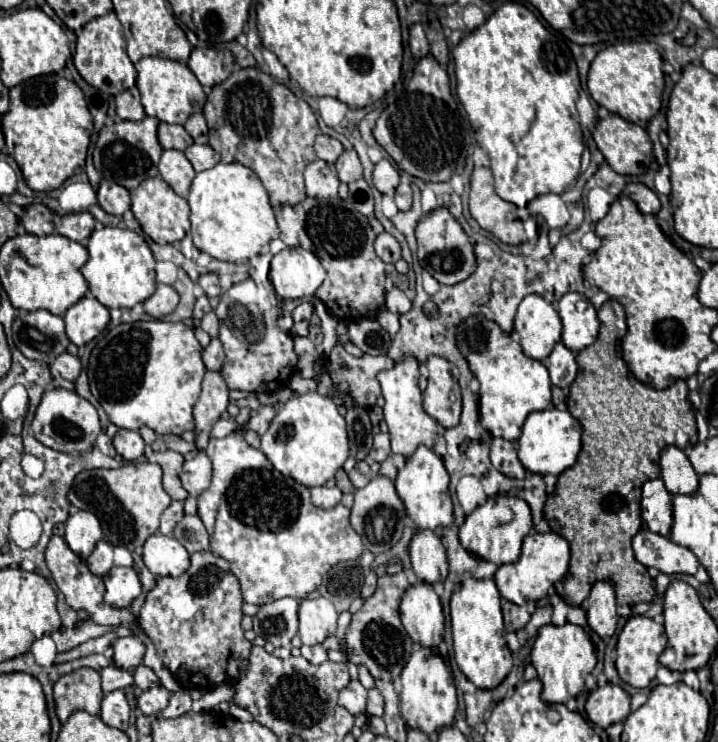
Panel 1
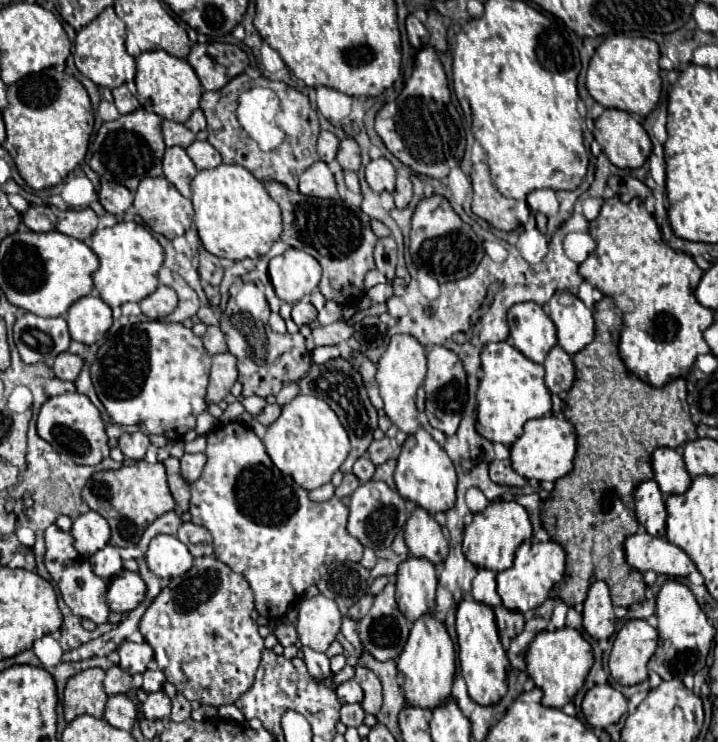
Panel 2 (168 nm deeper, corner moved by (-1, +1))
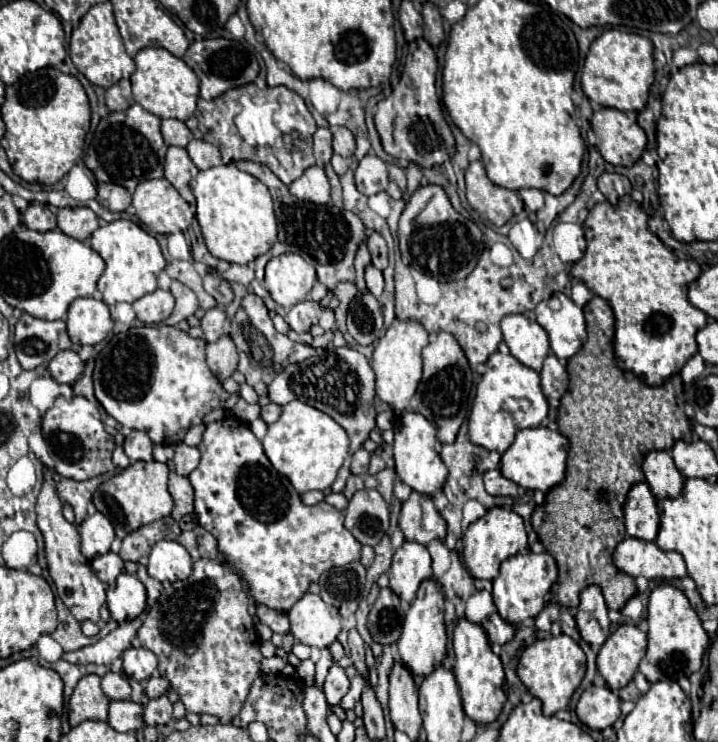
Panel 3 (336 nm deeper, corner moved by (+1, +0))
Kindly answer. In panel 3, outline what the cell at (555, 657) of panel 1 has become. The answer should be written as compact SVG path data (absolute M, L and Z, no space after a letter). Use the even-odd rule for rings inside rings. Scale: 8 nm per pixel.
M558 635L558 637L546 637L534 641L530 647L524 649L520 661L518 661L518 677L520 681L528 687L528 691L542 701L542 711L546 715L554 715L560 709L566 709L572 693L580 685L586 673L586 655L580 649L580 645L568 637L568 635Z

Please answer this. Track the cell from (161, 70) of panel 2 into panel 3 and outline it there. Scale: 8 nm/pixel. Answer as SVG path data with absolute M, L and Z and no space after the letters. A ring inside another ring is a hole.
M146 47L136 57L136 71L132 73L132 95L138 105L158 115L160 119L186 121L194 115L198 103L198 77L194 71L176 55L162 47Z

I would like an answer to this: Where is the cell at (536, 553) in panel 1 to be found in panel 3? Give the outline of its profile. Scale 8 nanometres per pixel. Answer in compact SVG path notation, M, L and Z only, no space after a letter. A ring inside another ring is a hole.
M526 553L526 555L512 555L510 559L506 559L500 565L500 575L492 581L494 589L492 589L492 597L494 597L494 605L500 613L500 617L512 625L522 623L526 617L536 617L544 603L546 603L546 593L550 591L552 583L558 577L558 567L556 561L550 553Z

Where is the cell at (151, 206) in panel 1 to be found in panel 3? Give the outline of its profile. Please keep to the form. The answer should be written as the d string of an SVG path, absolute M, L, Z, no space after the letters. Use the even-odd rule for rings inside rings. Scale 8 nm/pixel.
M148 179L138 183L132 205L136 217L154 233L180 233L194 221L192 207L166 179Z

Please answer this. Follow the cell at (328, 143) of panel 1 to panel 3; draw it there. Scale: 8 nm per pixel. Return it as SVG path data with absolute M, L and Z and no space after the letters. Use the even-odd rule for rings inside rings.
M318 129L314 133L314 157L316 157L318 167L324 167L326 163L330 163L330 157L332 157L332 133L330 133L330 129Z

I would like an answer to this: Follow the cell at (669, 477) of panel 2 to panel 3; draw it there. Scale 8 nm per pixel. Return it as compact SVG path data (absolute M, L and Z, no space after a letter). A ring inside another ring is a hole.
M650 451L642 463L642 469L654 497L666 499L678 497L682 493L684 477L668 451Z

